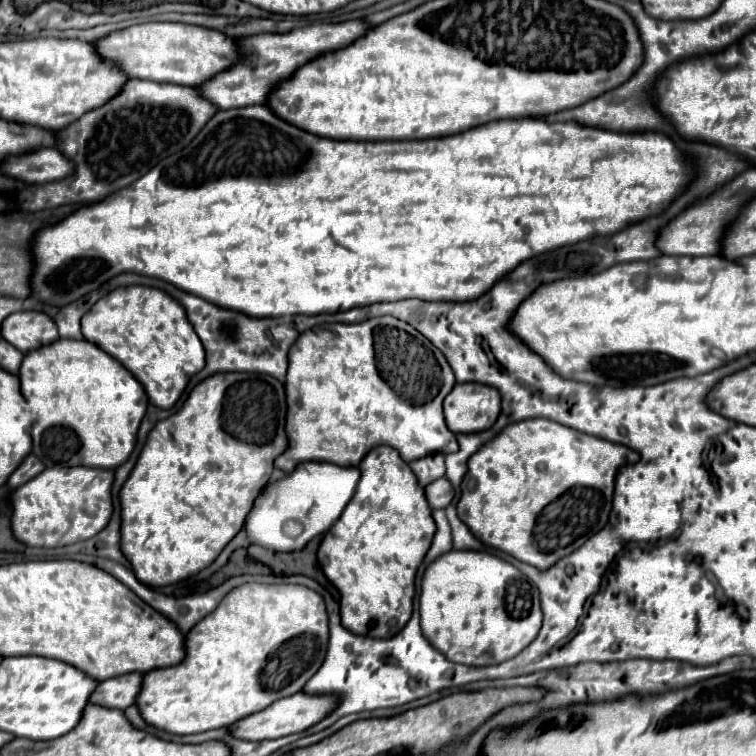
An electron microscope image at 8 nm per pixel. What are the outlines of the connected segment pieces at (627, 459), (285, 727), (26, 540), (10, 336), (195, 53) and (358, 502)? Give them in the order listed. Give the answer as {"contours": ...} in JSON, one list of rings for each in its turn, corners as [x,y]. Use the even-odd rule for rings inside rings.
{"contours":[[[[547,418],[513,422],[507,424],[505,430],[501,430],[493,440],[483,444],[469,458],[469,470],[461,484],[461,490],[465,490],[467,478],[473,478],[477,486],[473,492],[469,492],[469,496],[459,498],[459,502],[455,504],[457,516],[483,544],[539,570],[547,570],[557,560],[583,546],[595,532],[599,532],[607,524],[615,474],[621,466],[633,464],[637,460],[639,454],[623,444],[613,444],[603,438],[583,434]]],[[[299,692],[297,696],[277,700],[277,704],[253,714],[253,716],[245,716],[245,720],[237,720],[237,724],[231,724],[227,730],[231,736],[239,736],[239,740],[253,740],[253,742],[275,740],[275,738],[281,738],[287,734],[303,732],[305,728],[317,724],[321,718],[325,718],[331,712],[333,706],[335,706],[333,696],[309,696],[309,694]]],[[[87,466],[45,468],[39,476],[25,482],[11,494],[13,536],[27,546],[57,548],[99,534],[107,526],[113,510],[111,484],[113,470],[107,468],[87,468]]],[[[15,312],[3,320],[3,338],[23,354],[59,338],[55,322],[43,312]]],[[[147,22],[129,26],[117,32],[111,32],[99,40],[93,42],[95,52],[105,60],[115,64],[121,72],[127,72],[127,78],[139,78],[139,80],[153,80],[153,82],[171,82],[171,84],[183,84],[183,86],[197,86],[217,72],[223,72],[231,64],[237,62],[237,48],[233,46],[233,38],[227,38],[225,34],[201,26],[191,24],[179,24],[179,22]]],[[[375,446],[361,460],[359,470],[361,480],[357,484],[357,492],[345,506],[341,520],[337,520],[337,524],[333,524],[333,528],[323,536],[317,550],[317,562],[327,580],[341,594],[341,624],[359,636],[393,638],[409,622],[415,596],[415,574],[435,534],[431,508],[425,500],[423,488],[417,484],[417,478],[407,462],[401,460],[397,450],[389,446]]]]}

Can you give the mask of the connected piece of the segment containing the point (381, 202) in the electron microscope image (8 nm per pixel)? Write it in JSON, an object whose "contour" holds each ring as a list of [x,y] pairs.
{"contour":[[[265,106],[219,110],[185,150],[161,160],[161,164],[153,166],[145,176],[129,184],[129,188],[121,188],[121,192],[113,192],[99,202],[85,204],[61,222],[41,228],[41,232],[37,232],[37,240],[33,240],[33,258],[37,260],[37,268],[33,268],[33,280],[29,282],[33,288],[31,298],[47,306],[67,306],[81,296],[97,290],[107,280],[125,272],[133,272],[141,276],[161,278],[183,292],[209,300],[211,304],[217,304],[221,308],[233,308],[237,312],[245,312],[247,316],[257,318],[335,314],[339,310],[343,312],[355,306],[369,306],[373,302],[395,302],[405,298],[421,298],[429,302],[473,300],[479,298],[493,282],[511,272],[513,266],[527,258],[565,244],[587,240],[597,234],[607,236],[611,232],[619,232],[631,222],[661,212],[675,198],[675,194],[679,194],[689,184],[691,178],[693,172],[685,156],[673,146],[667,136],[657,132],[615,134],[597,128],[583,128],[575,122],[547,124],[543,120],[519,118],[497,122],[493,120],[489,124],[481,124],[443,138],[353,142],[331,140],[303,132],[279,120]]]}

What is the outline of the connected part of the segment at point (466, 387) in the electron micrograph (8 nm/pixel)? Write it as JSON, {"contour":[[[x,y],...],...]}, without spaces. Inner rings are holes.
{"contour":[[[469,382],[455,384],[443,402],[445,422],[451,432],[481,432],[493,426],[501,412],[497,388]]]}

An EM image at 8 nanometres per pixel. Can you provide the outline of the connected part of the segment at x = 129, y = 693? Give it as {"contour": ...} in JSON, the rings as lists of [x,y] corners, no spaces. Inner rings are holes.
{"contour":[[[133,672],[133,674],[125,674],[125,676],[99,682],[89,702],[101,704],[105,708],[125,710],[127,706],[135,704],[139,690],[141,690],[141,674]]]}

